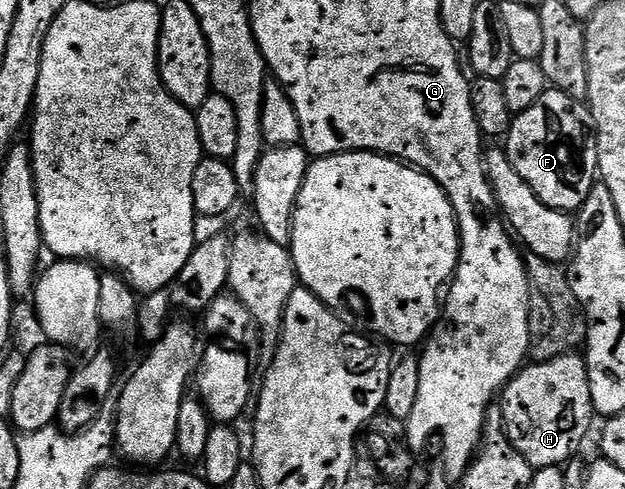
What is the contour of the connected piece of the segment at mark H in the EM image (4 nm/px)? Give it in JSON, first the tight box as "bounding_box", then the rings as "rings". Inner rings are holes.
{"bounding_box":[501,355,593,468],"rings":[[[582,355],[555,356],[540,364],[530,364],[520,368],[501,393],[503,428],[509,442],[532,468],[566,465],[578,453],[575,451],[591,428],[593,409],[587,361]]]}

